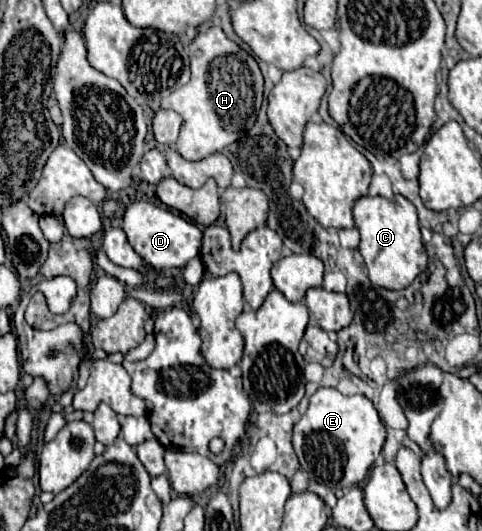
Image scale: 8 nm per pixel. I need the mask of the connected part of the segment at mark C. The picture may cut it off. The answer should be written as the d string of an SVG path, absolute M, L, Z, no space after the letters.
M395 194L393 198L363 196L357 200L353 216L355 226L361 234L359 252L369 270L369 280L375 286L387 290L403 290L427 268L427 252L421 242L417 212L407 198L399 194Z

